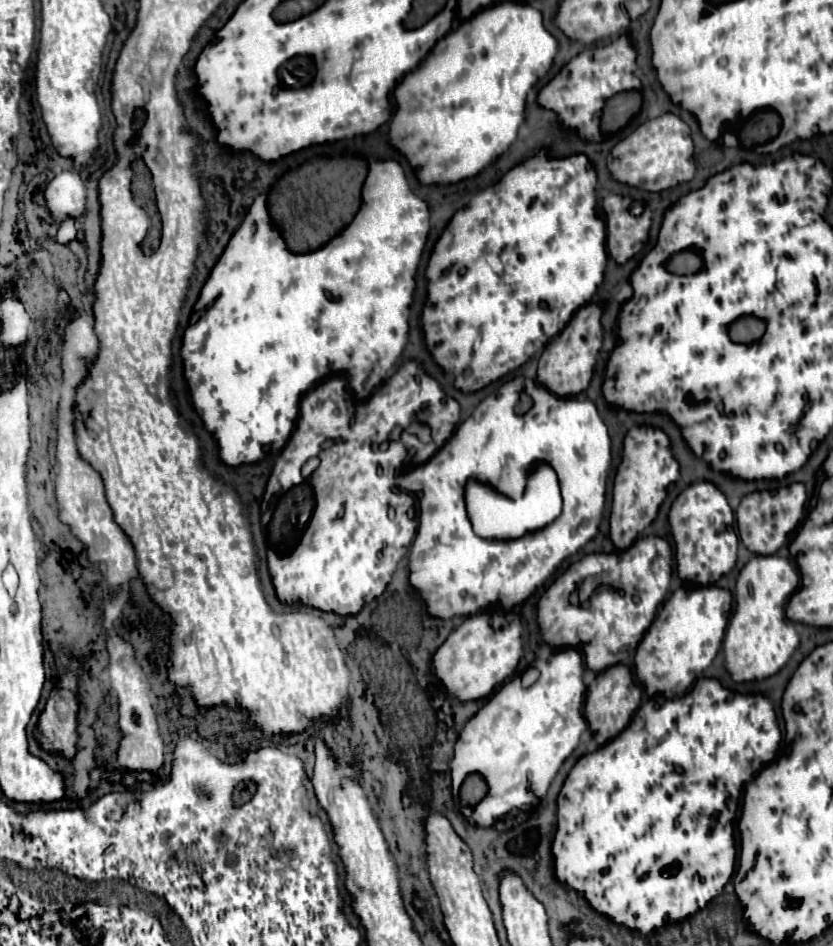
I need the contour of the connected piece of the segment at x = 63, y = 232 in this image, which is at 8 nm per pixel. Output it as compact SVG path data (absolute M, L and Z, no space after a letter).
M65 219L65 221L59 225L59 231L57 231L57 243L67 245L69 241L75 239L75 235L77 235L75 221L73 221L73 219Z

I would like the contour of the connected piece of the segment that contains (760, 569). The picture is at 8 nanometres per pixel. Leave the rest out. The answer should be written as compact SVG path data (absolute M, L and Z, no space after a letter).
M757 555L741 569L733 591L735 611L723 639L725 669L733 681L763 681L779 673L791 659L799 645L799 635L793 623L785 617L785 605L797 587L799 573L795 563L787 557Z

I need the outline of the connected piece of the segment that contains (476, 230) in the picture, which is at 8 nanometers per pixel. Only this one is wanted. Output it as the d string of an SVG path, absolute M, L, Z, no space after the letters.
M541 151L533 159L513 167L499 183L477 193L467 207L459 209L453 215L453 219L447 225L447 231L437 239L427 265L427 301L419 321L425 333L425 347L431 351L433 361L443 371L449 371L455 377L455 387L459 391L475 393L487 387L489 383L497 381L499 377L507 375L509 371L527 363L539 349L543 349L549 341L553 341L559 335L559 331L569 323L569 319L577 313L577 309L581 309L581 305L587 305L593 293L597 291L599 283L603 281L607 253L605 253L605 223L595 207L595 183L597 183L595 169L585 155L575 155L569 159L555 161L547 159L547 155Z

